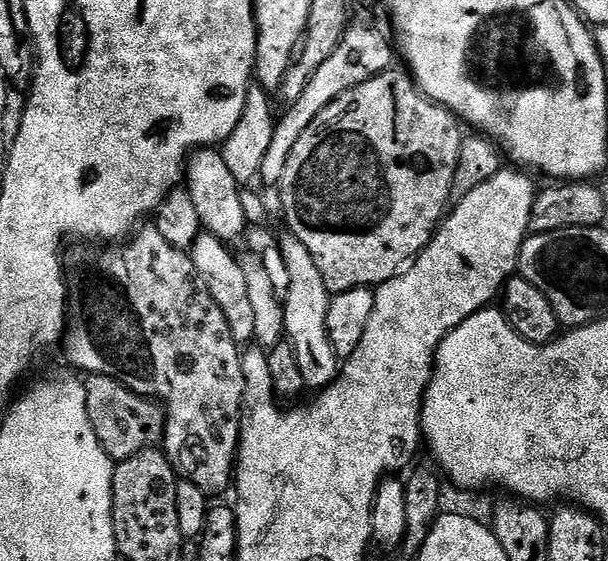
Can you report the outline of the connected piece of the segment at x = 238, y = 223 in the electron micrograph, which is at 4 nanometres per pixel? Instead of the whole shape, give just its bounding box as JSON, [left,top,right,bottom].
[184,148,247,243]

